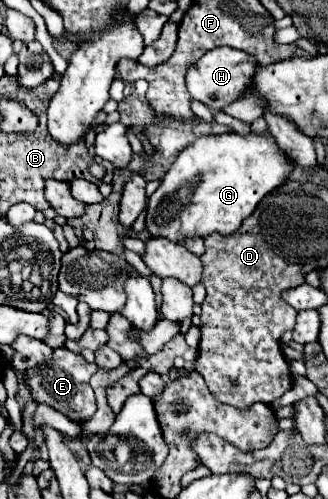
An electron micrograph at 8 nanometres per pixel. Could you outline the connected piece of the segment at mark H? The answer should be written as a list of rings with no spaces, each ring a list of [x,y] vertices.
[[[215,47],[189,67],[189,71],[185,75],[185,85],[193,99],[197,99],[203,105],[207,105],[209,109],[217,111],[241,97],[241,93],[249,85],[255,69],[257,69],[257,61],[251,55],[241,53],[239,49],[233,49],[233,47]]]

